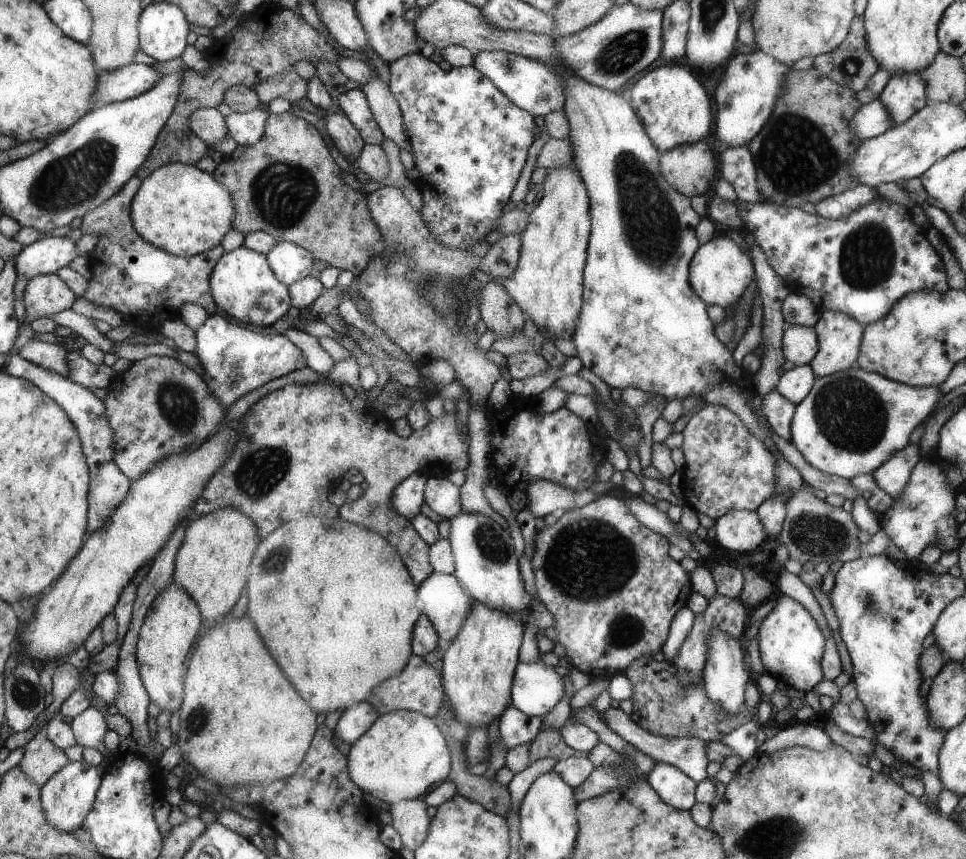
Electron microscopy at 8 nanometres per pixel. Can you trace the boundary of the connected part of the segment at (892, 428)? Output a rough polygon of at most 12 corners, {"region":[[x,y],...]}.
{"region":[[854,365],[816,377],[790,441],[821,472],[871,474],[940,396]]}

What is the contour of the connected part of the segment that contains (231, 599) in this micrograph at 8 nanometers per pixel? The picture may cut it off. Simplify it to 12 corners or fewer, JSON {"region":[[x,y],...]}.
{"region":[[223,507],[185,527],[172,582],[207,623],[229,613],[259,542]]}

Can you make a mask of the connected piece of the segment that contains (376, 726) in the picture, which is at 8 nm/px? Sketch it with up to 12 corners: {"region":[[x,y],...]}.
{"region":[[379,715],[349,776],[381,802],[419,799],[449,772],[433,719]]}

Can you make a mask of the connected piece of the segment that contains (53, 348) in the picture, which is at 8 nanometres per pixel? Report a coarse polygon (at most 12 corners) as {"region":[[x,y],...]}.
{"region":[[51,338],[29,339],[19,353],[70,378],[70,353]]}

